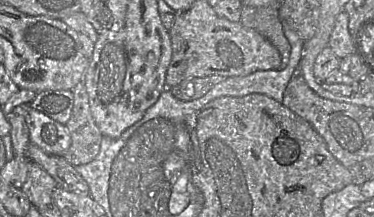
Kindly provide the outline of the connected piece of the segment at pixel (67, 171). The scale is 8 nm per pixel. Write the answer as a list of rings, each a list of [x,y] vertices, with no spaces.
[[[33,143],[29,144],[26,155],[53,177],[57,187],[80,194],[89,193],[87,182],[63,155],[47,153]]]

